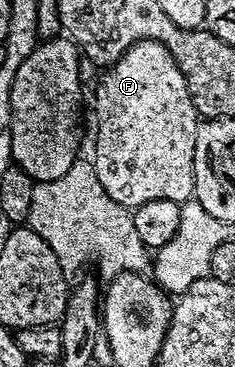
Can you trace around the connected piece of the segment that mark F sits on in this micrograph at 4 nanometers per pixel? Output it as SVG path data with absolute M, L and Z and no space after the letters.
M137 40L125 50L120 57L103 69L100 81L96 84L96 160L94 167L98 174L98 182L102 182L102 190L114 198L123 208L135 210L146 202L154 202L154 198L166 198L170 202L184 204L185 201L193 199L196 187L194 186L194 138L200 125L198 113L194 102L190 98L190 90L186 86L186 78L182 70L178 70L178 62L170 54L170 50L164 44L156 40Z

